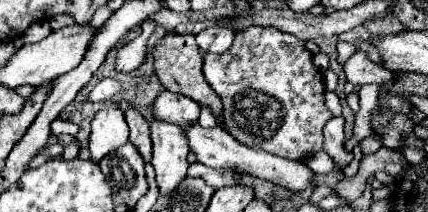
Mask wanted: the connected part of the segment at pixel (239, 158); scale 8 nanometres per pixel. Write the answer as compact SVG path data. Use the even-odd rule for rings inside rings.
M193 122L193 126L183 130L183 134L189 140L191 152L205 166L211 166L211 168L241 168L241 170L249 172L251 176L255 176L255 178L275 182L275 184L279 184L279 186L283 186L283 188L287 188L291 192L301 192L309 184L313 184L313 180L315 180L315 172L311 168L307 168L303 162L293 162L293 160L287 160L287 158L267 154L263 150L253 150L253 148L241 146L221 126L203 128L203 126L199 126L199 122Z

